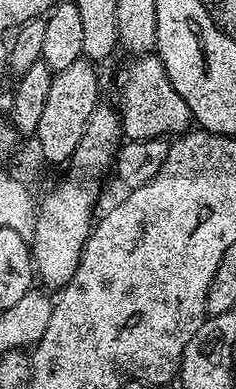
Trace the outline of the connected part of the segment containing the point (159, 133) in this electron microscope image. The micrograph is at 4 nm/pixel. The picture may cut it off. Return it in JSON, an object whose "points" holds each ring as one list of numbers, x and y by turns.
{"points":[[154,53,135,56,120,75,118,114,125,140,163,139,186,131,192,118,189,106,166,77,162,61]]}

